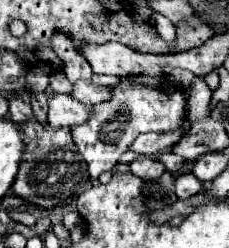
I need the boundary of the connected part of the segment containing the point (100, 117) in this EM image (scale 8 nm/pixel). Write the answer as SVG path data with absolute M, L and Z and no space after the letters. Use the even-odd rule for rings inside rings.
M122 77L118 85L108 89L112 93L112 99L94 105L88 121L72 127L72 139L80 155L88 163L92 179L98 179L104 171L112 171L120 155L128 151L136 135L146 131L170 133L174 129L180 129L186 121L186 97L180 89L172 87L166 77Z

